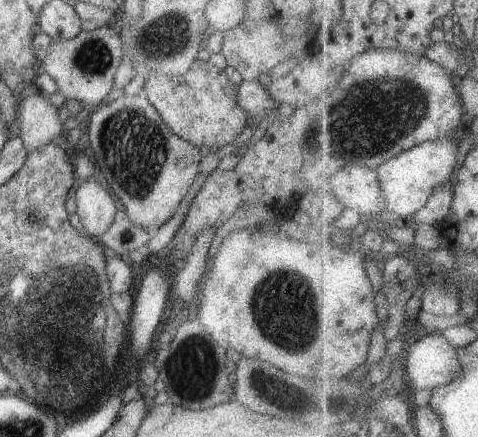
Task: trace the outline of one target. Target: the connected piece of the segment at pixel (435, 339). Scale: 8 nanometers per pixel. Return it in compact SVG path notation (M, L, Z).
M439 333L425 334L410 347L405 375L415 392L447 385L462 373L458 350Z

